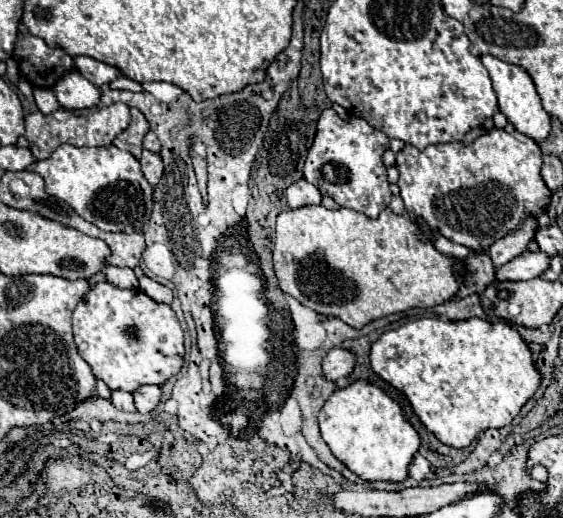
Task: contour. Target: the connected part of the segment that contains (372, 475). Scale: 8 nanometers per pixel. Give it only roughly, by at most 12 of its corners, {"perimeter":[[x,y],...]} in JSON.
{"perimeter":[[370,382],[320,410],[332,454],[362,480],[402,482],[420,448]]}

